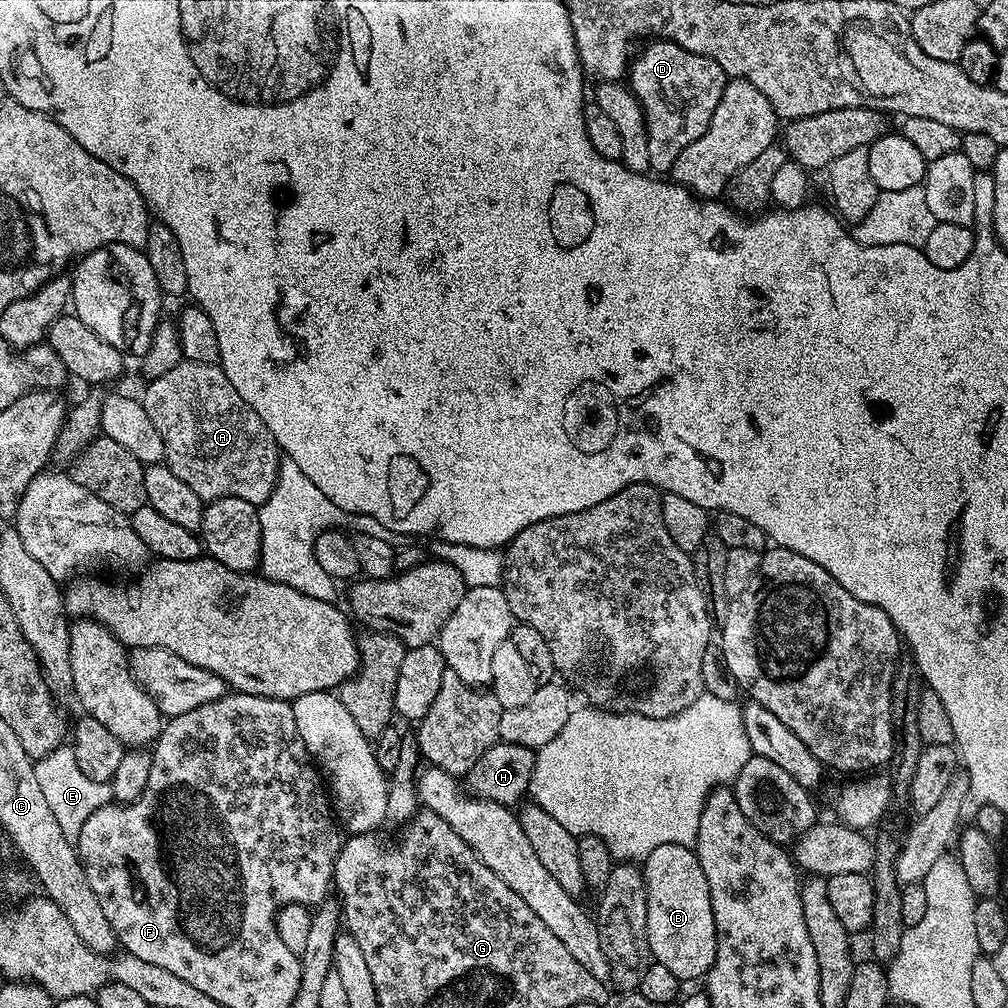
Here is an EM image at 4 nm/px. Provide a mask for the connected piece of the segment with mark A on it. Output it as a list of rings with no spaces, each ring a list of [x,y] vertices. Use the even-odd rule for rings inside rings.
[[[183,359],[174,370],[153,376],[147,383],[142,403],[146,414],[150,414],[150,422],[154,422],[158,434],[162,434],[164,460],[169,470],[178,474],[178,478],[205,502],[218,498],[246,498],[246,502],[257,506],[266,503],[279,476],[280,447],[276,445],[274,434],[266,430],[266,422],[262,422],[262,418],[250,410],[242,394],[230,386],[230,378],[226,378],[219,363],[203,364]]]

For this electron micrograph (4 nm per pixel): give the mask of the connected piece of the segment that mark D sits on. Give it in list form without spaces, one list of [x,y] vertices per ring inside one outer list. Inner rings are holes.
[[[652,38],[644,46],[641,52],[639,49],[635,53],[626,80],[646,118],[650,169],[656,174],[668,174],[674,162],[678,162],[678,154],[682,154],[690,142],[698,142],[698,138],[708,132],[710,118],[714,118],[714,110],[718,110],[722,98],[726,77],[718,62],[694,54],[673,40]]]

